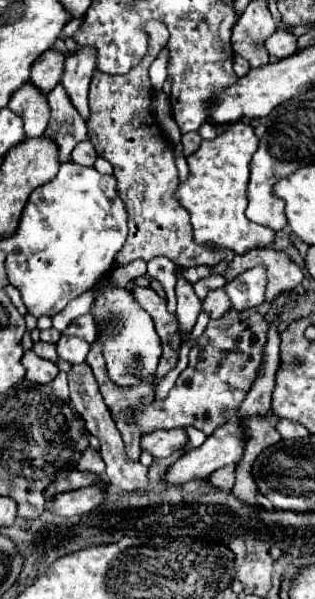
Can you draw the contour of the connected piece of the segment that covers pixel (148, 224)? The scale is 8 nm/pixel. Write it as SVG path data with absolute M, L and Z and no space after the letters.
M150 21L148 29L148 55L126 75L108 75L96 71L90 83L90 119L88 137L94 143L100 157L112 163L114 177L118 179L118 193L128 205L128 241L116 257L118 265L126 265L134 259L152 259L156 255L166 255L178 268L188 269L200 265L218 265L220 261L232 261L234 253L218 247L208 249L198 245L192 237L190 213L178 203L176 189L178 169L174 161L172 143L162 133L156 115L152 111L154 87L150 83L148 67L158 57L160 49L168 43L168 29L160 21Z

